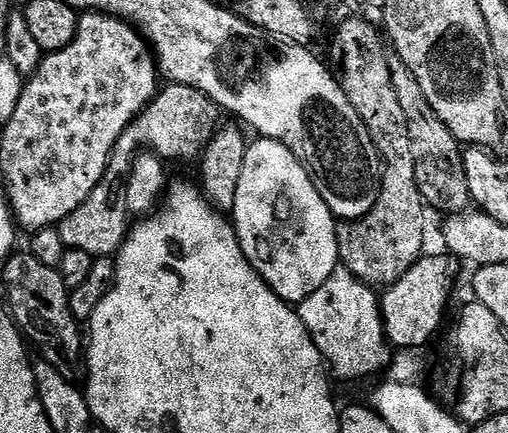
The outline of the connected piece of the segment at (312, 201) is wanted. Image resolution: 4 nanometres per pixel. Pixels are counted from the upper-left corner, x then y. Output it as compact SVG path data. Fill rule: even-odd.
M259 138L258 143L251 142L246 148L244 169L240 169L240 185L236 188L236 205L232 212L234 231L244 249L244 257L252 269L277 293L285 303L297 305L303 303L334 271L339 270L337 251L337 229L339 224L334 215L324 205L324 197L312 185L304 165L283 143L275 139Z

